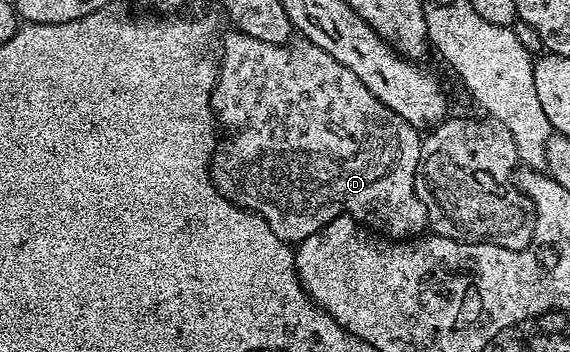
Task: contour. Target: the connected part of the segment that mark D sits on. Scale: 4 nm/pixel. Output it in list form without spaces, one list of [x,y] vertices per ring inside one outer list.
[[[230,30],[222,40],[222,60],[220,59],[218,64],[218,80],[214,84],[214,93],[210,96],[210,105],[215,120],[225,131],[226,128],[230,131],[227,136],[225,133],[221,137],[218,147],[210,157],[210,181],[214,184],[214,189],[231,204],[235,204],[237,208],[247,208],[264,218],[264,222],[272,226],[272,234],[276,234],[276,238],[287,242],[303,240],[308,238],[308,234],[316,234],[316,230],[320,230],[337,216],[350,216],[359,224],[386,238],[417,238],[427,231],[424,202],[420,202],[414,185],[423,141],[419,129],[404,122],[400,114],[388,110],[388,106],[377,100],[372,90],[368,90],[368,86],[364,86],[364,82],[360,82],[360,78],[356,78],[352,70],[348,70],[348,66],[340,66],[340,62],[336,62],[332,54],[324,54],[320,46],[301,38],[291,39],[289,44],[260,42],[260,38]]]

